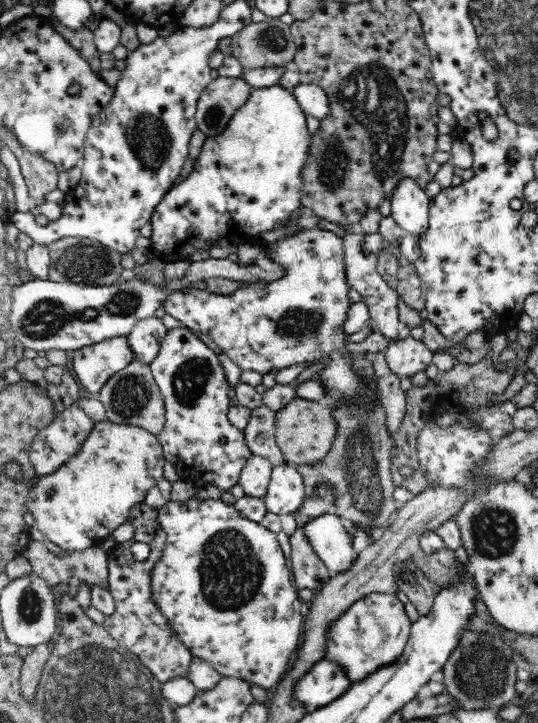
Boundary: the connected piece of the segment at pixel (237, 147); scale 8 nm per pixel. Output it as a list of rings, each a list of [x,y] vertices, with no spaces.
[[[278,85],[254,88],[224,132],[206,140],[192,173],[177,182],[156,206],[151,218],[153,232],[149,238],[154,255],[171,263],[188,260],[194,250],[209,249],[221,242],[254,244],[259,233],[275,230],[282,220],[294,219],[296,210],[303,206],[300,203],[301,173],[312,136],[306,127],[306,115],[291,90]]]

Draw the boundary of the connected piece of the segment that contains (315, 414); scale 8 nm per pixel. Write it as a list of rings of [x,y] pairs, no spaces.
[[[300,397],[290,400],[284,408],[274,411],[275,442],[278,443],[286,463],[310,464],[320,460],[330,448],[336,435],[333,409],[321,400],[306,400]]]

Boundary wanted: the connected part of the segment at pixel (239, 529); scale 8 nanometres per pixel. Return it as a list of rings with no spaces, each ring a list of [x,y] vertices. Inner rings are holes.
[[[190,499],[187,502],[168,501],[158,512],[158,523],[162,531],[166,533],[167,547],[163,550],[160,560],[155,564],[151,574],[152,598],[159,606],[162,614],[171,624],[172,631],[180,637],[182,643],[188,647],[193,656],[208,662],[221,677],[238,678],[250,684],[272,688],[282,679],[290,666],[292,652],[298,650],[301,644],[303,628],[303,616],[305,603],[298,596],[298,590],[292,586],[292,573],[286,565],[286,558],[280,549],[276,533],[268,530],[264,525],[244,519],[238,514],[236,507],[214,499],[196,500]]]

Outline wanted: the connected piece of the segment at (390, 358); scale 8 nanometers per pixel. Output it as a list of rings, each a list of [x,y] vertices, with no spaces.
[[[409,335],[392,341],[382,352],[391,368],[400,376],[414,376],[432,363],[433,353],[426,347],[422,339]]]

